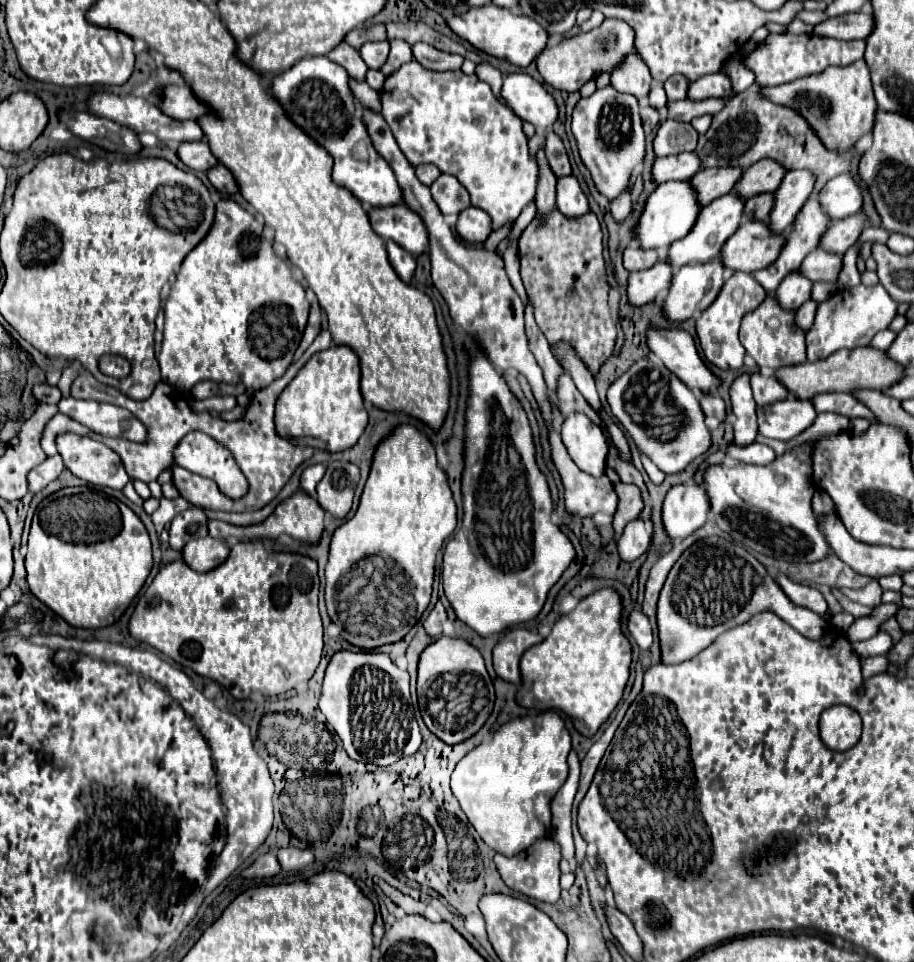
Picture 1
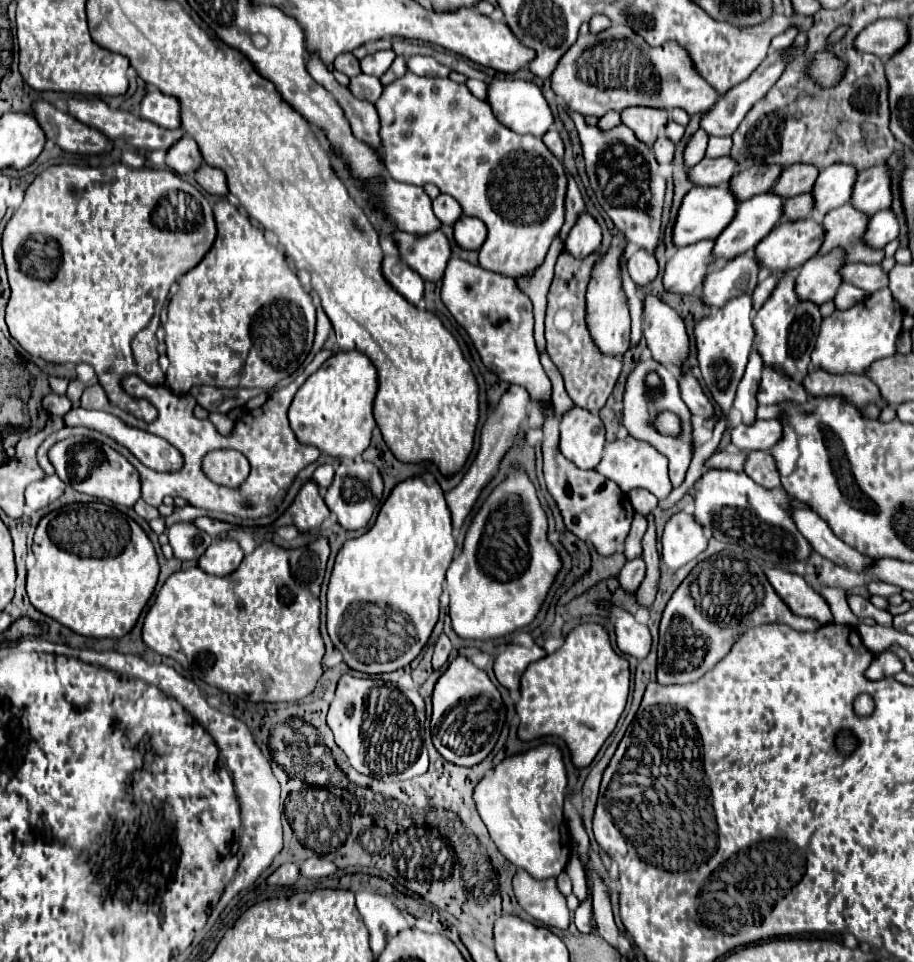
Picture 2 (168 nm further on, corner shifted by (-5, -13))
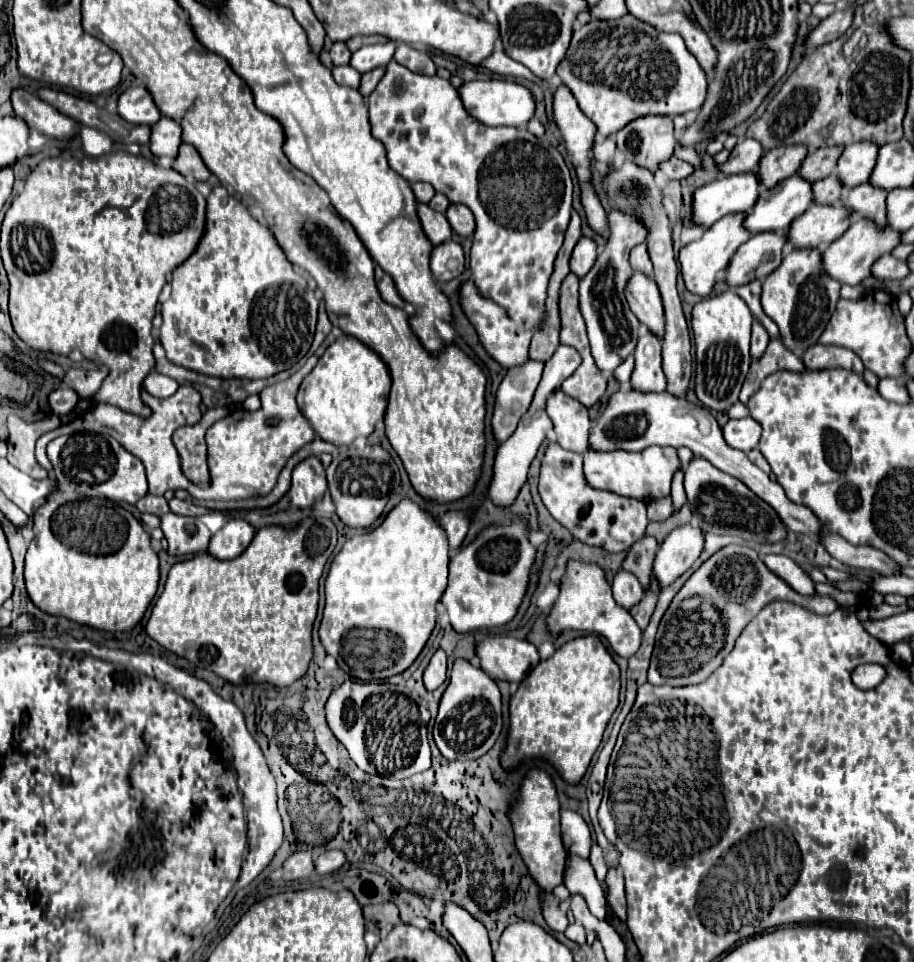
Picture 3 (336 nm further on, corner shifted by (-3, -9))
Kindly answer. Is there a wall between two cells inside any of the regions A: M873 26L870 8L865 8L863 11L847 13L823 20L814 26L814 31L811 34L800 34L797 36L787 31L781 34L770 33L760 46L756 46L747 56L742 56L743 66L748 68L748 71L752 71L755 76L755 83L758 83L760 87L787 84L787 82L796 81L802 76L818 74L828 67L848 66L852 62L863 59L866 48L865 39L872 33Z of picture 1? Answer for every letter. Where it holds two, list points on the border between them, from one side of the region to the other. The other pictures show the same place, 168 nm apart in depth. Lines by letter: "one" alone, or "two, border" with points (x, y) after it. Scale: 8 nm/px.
A: two, border (812, 33), (837, 39), (861, 38), (864, 40)

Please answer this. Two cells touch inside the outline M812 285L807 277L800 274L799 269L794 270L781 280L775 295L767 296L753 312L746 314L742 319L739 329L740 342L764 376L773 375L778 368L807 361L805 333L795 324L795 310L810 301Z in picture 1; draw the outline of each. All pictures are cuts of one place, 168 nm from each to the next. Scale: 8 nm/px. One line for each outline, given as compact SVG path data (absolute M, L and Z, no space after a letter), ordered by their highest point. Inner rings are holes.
M799 269L788 273L776 289L775 299L783 310L795 311L811 299L813 283L800 274Z
M775 295L767 296L753 312L746 314L739 329L739 339L745 352L754 359L764 376L784 366L798 365L807 361L805 333L795 324L795 311L783 310Z

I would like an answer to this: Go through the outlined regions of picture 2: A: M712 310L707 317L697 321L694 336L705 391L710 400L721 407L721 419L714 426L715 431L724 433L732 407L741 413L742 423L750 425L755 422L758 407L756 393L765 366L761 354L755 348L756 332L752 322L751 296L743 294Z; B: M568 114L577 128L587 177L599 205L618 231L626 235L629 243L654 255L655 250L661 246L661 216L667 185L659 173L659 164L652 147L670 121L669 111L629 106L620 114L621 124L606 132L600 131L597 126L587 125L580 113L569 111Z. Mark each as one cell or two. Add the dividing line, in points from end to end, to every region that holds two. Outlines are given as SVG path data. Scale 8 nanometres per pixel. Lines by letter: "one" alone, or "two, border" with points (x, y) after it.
A: two, border (754, 347), (749, 352), (744, 373), (738, 382), (733, 406)
B: two, border (621, 124), (623, 123), (630, 128), (644, 144), (651, 148)

